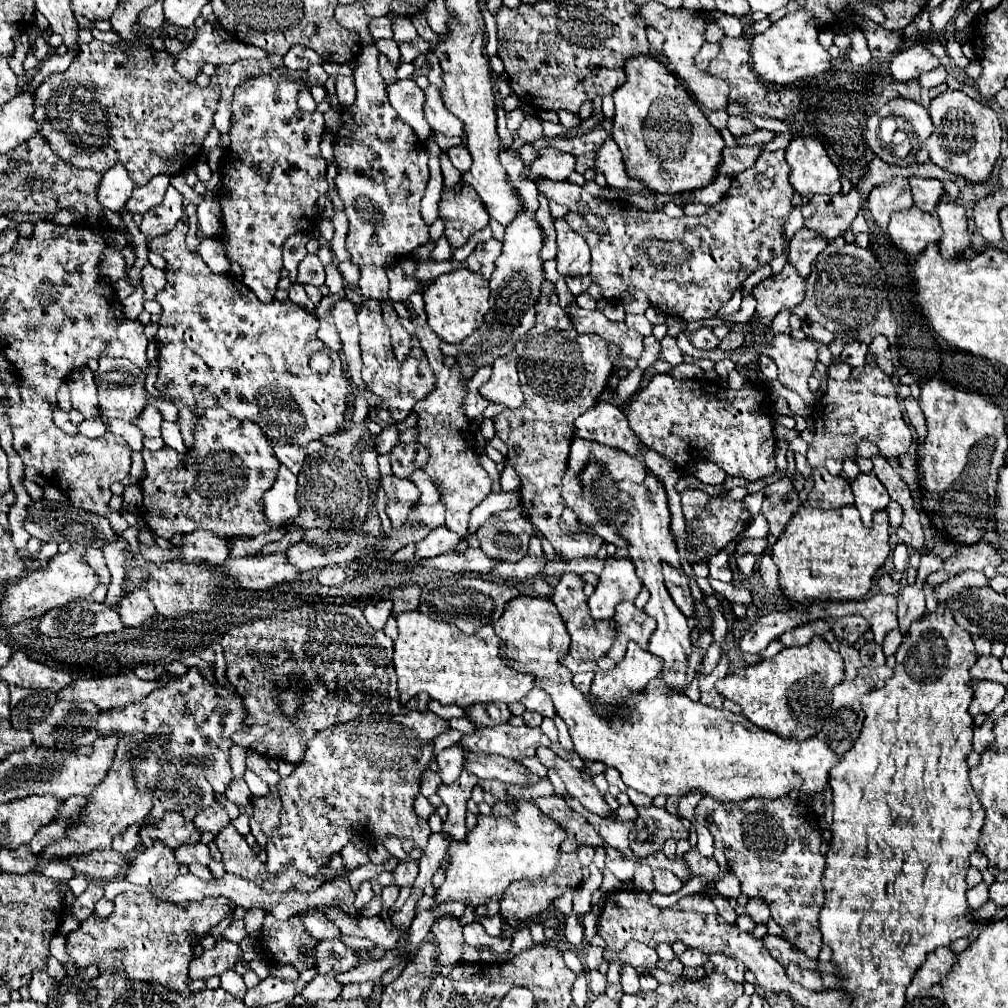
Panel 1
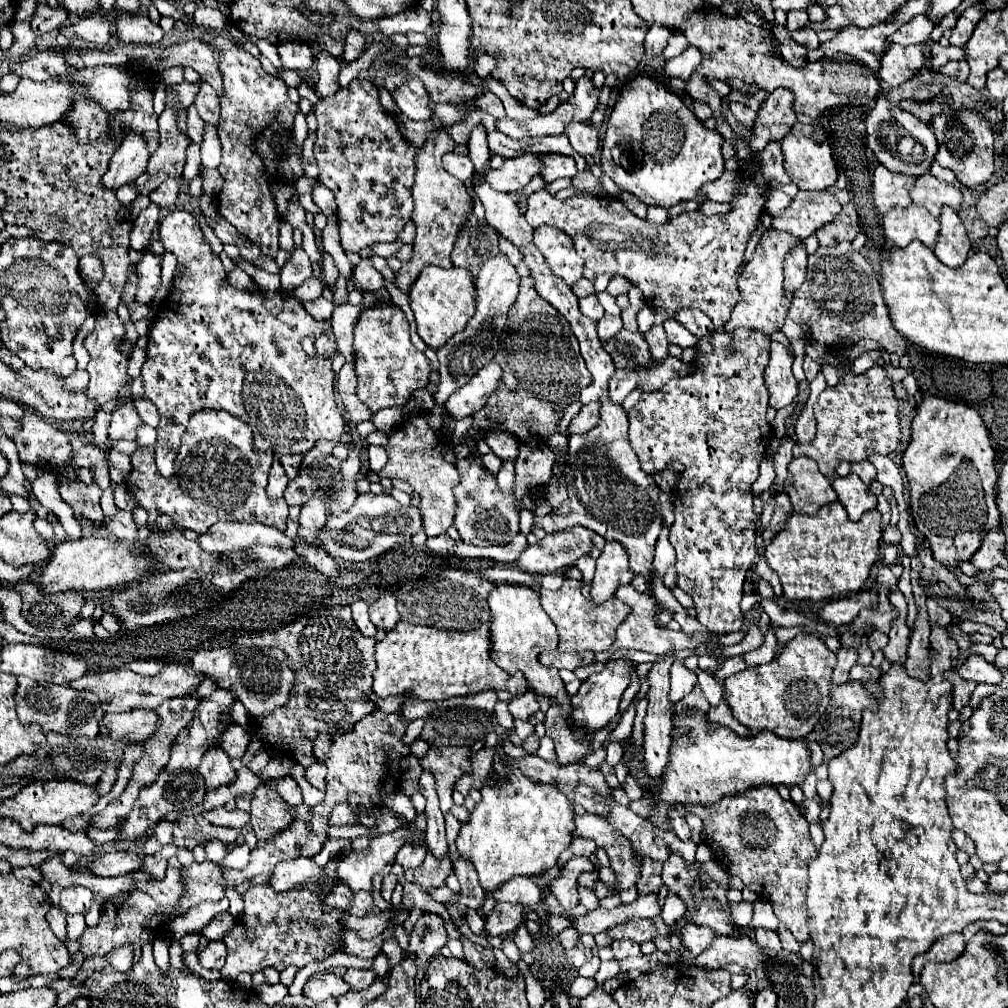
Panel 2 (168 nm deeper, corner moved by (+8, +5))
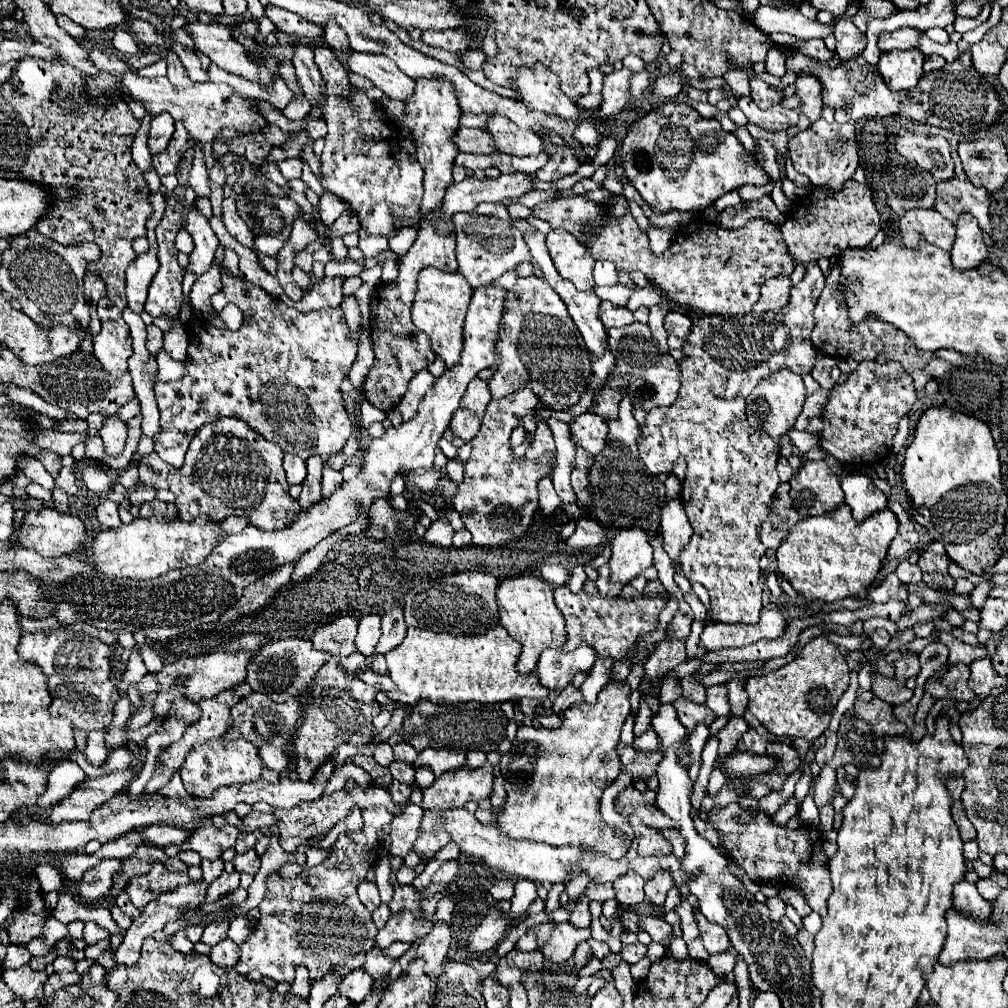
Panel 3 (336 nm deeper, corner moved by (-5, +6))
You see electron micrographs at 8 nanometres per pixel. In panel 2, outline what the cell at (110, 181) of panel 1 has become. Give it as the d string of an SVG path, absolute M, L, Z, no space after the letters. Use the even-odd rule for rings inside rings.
M129 133L121 147L115 151L115 155L109 161L107 173L101 177L101 183L115 191L121 185L133 183L141 173L145 173L149 161L149 151L139 133Z

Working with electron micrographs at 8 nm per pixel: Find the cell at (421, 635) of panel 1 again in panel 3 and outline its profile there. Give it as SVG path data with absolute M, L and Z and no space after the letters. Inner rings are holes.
M500 626L478 636L452 636L446 632L436 634L430 630L408 628L404 642L386 654L390 678L396 684L390 700L406 706L414 706L418 700L438 704L502 704L524 696L544 700L548 690L540 684L538 676L516 672L520 650L522 646Z

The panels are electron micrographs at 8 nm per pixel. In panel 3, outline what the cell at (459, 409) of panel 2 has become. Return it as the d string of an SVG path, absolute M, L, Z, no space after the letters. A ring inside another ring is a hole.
M474 378L468 384L468 390L464 392L458 410L450 420L452 434L462 440L472 440L480 430L480 422L490 400L492 396L490 396L488 384L480 378Z

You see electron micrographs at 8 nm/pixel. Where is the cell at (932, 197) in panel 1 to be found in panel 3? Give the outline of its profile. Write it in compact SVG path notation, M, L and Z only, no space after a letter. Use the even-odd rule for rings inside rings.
M952 178L938 184L936 196L936 210L956 222L960 214L972 214L978 218L982 230L992 236L992 222L990 222L990 194L986 188L974 188L966 178Z

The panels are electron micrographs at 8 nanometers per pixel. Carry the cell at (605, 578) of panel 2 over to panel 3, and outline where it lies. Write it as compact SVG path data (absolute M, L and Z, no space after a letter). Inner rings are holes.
M624 528L612 540L610 580L628 584L654 564L650 536L642 528Z

